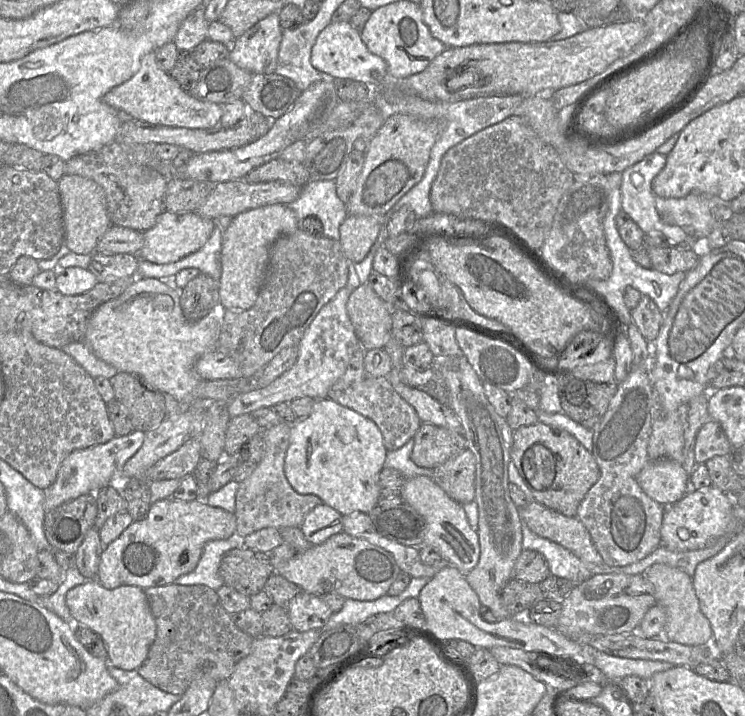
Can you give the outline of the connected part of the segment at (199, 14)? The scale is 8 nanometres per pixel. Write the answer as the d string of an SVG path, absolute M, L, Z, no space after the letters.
M203 6L192 11L180 25L173 42L180 52L191 52L197 45L208 38L208 22L205 20Z

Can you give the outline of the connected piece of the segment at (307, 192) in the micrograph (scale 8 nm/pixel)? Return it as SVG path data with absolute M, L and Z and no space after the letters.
M310 180L300 195L286 204L299 221L312 216L320 219L323 237L339 240L339 228L346 218L346 204L337 196L333 180Z

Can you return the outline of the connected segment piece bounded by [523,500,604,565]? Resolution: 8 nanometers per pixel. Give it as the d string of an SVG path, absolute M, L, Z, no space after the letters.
M532 500L523 508L523 518L536 535L563 546L583 561L604 564L590 533L577 517L565 516Z

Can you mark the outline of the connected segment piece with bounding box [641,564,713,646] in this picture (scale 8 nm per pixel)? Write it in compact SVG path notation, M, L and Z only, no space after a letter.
M654 564L645 569L641 575L652 584L656 605L665 610L666 624L663 637L668 641L687 646L706 645L712 638L713 632L708 619L700 610L692 578L680 569L666 564Z

